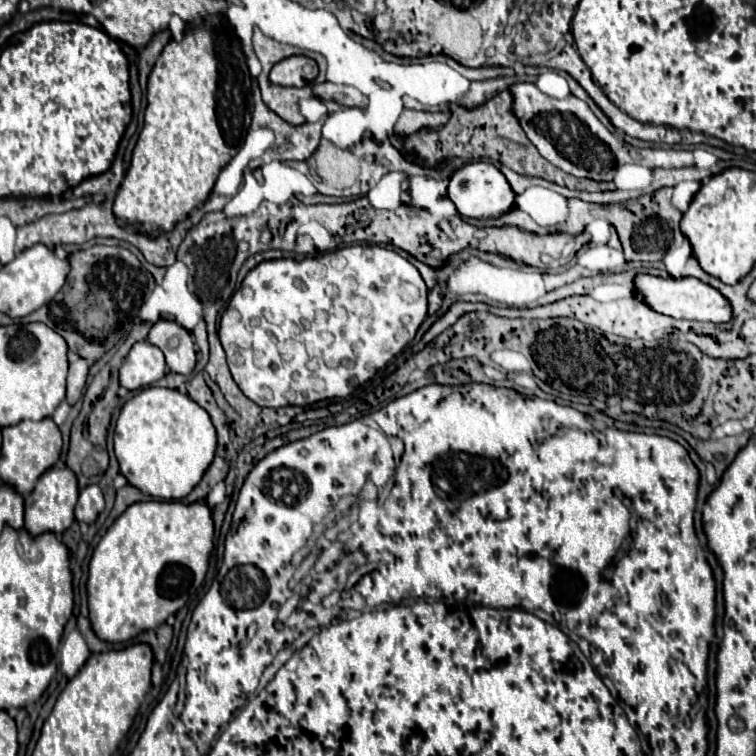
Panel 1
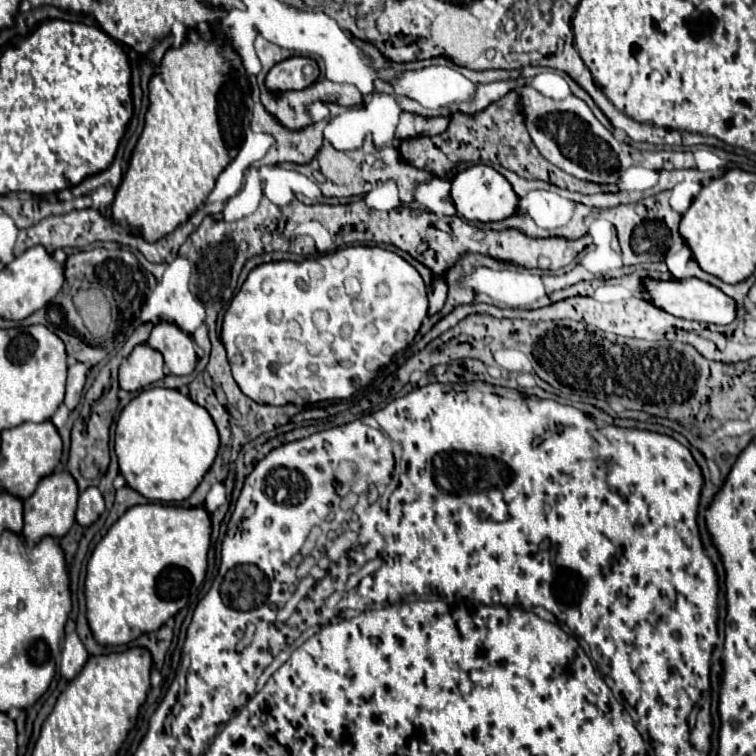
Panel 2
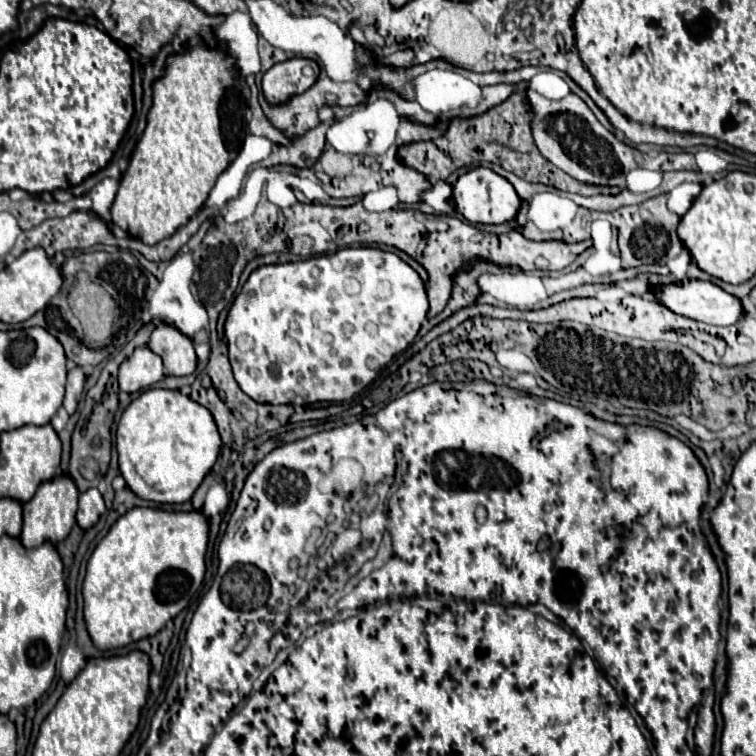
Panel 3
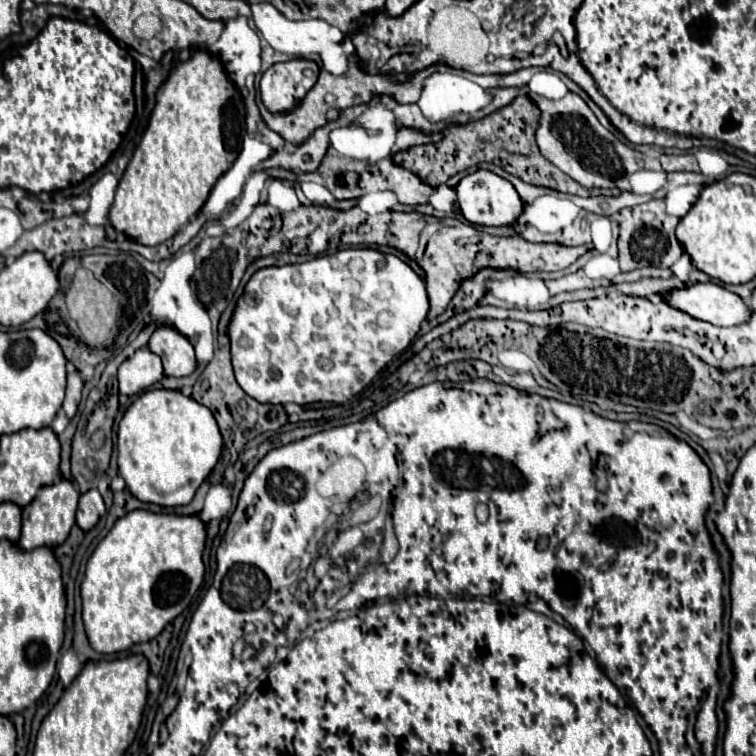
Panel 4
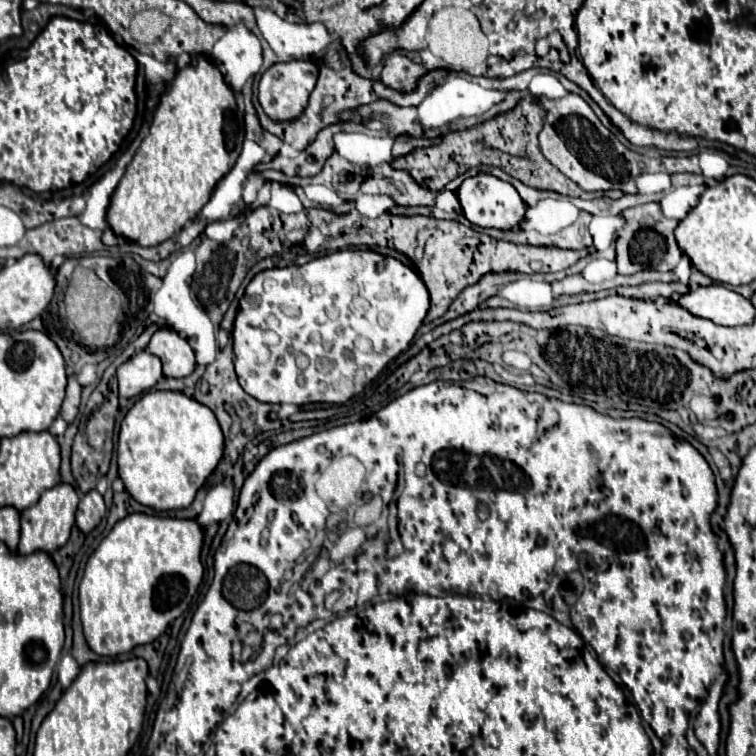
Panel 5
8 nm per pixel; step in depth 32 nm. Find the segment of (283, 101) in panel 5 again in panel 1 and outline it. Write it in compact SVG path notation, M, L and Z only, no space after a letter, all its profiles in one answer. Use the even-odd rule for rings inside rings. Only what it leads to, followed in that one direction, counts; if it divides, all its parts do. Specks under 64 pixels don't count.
M288 56L274 64L270 70L270 80L282 86L304 86L318 76L318 66L308 56Z

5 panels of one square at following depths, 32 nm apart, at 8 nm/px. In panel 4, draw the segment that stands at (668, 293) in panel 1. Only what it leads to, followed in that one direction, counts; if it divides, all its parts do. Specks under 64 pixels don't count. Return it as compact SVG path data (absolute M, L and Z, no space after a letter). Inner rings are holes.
M696 282L684 288L672 288L664 294L664 300L672 308L714 326L734 326L750 318L750 310L742 298L714 282Z

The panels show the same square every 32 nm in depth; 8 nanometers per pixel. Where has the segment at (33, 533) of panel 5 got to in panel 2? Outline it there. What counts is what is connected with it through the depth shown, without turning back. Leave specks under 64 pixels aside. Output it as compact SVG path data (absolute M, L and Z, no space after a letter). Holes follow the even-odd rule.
M58 468L52 474L44 476L38 482L36 492L24 500L24 530L22 532L28 544L36 544L42 536L54 536L54 538L64 536L74 524L76 500L78 500L78 486L74 476L70 476L66 468Z

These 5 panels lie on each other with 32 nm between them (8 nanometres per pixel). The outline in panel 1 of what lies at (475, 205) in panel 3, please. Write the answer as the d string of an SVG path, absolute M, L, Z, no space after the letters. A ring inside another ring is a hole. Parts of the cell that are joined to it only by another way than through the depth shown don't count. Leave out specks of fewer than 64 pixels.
M478 160L478 162L466 162L452 172L448 180L448 198L454 202L456 210L466 218L496 218L512 208L514 190L494 164Z

